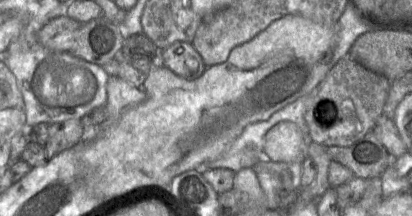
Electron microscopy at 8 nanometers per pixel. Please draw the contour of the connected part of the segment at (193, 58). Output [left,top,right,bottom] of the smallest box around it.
[161,41,207,80]

